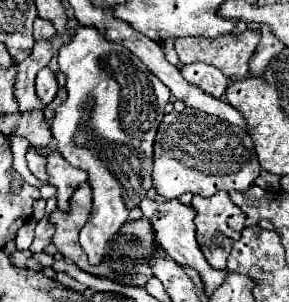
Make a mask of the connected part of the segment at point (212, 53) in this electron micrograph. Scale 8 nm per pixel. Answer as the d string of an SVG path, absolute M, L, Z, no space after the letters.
M247 29L237 35L221 35L215 39L197 39L183 37L175 39L175 51L181 63L203 61L207 65L217 67L227 77L245 77L247 63L259 45L259 31Z

